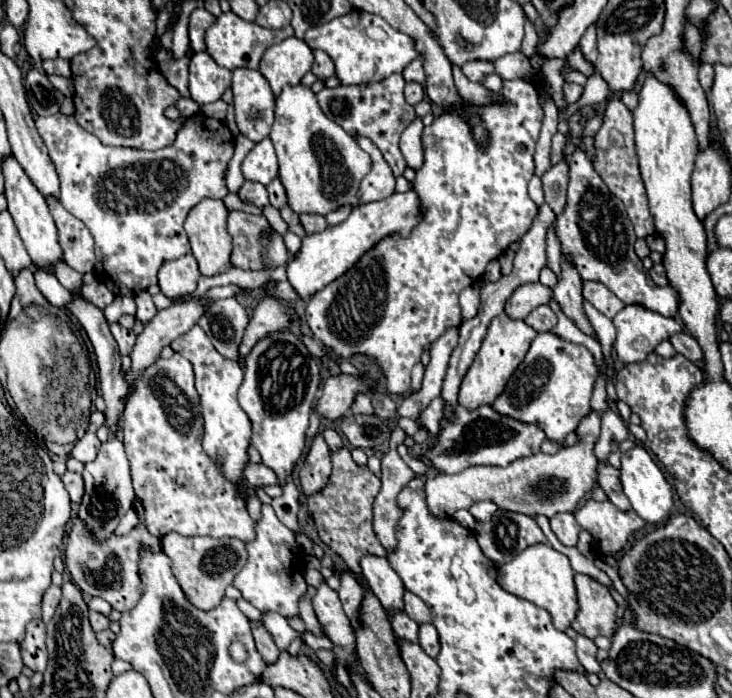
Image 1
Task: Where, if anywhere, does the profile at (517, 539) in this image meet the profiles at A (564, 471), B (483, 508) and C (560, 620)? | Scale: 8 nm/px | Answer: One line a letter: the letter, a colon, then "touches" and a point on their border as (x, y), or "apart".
A: touches (515, 511)
B: touches (490, 518)
C: touches (521, 552)

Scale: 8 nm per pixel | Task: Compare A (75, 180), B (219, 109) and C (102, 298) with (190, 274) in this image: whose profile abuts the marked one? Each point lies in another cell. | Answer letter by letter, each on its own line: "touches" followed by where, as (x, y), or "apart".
A: touches (169, 260)
B: apart
C: apart

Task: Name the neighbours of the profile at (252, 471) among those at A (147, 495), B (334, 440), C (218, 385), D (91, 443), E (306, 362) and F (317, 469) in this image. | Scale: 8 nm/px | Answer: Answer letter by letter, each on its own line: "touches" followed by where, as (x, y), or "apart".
A: touches (248, 482)
B: apart
C: touches (242, 468)
D: apart
E: touches (271, 470)
F: apart

